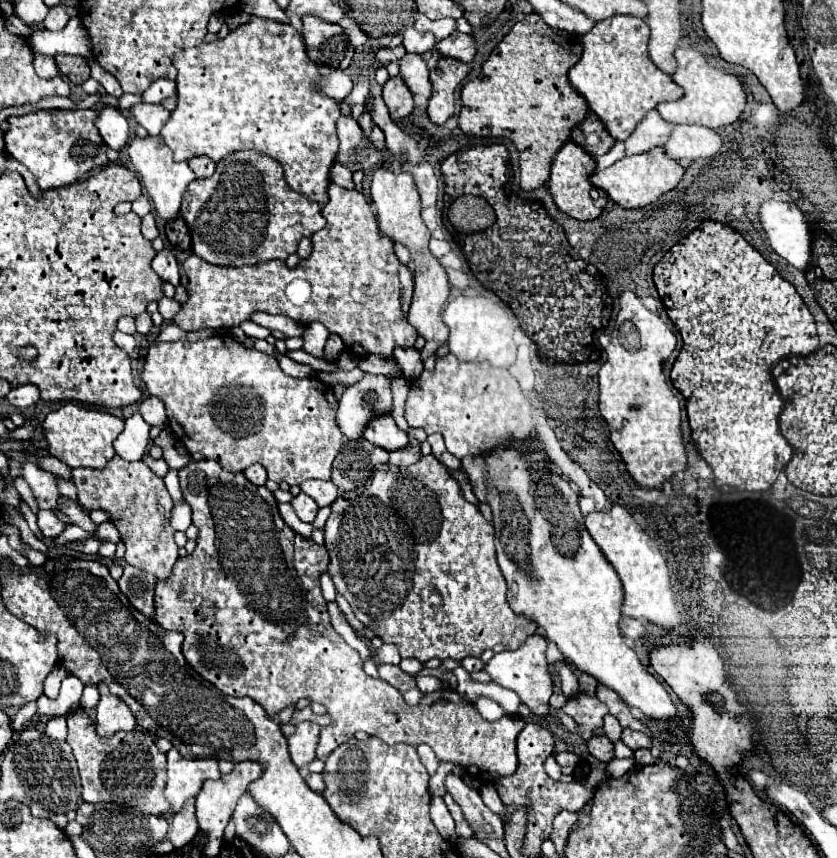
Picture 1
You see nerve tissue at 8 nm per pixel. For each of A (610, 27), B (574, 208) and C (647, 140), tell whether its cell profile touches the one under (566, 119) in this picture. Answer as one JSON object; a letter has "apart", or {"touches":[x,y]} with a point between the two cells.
{"A":{"touches":[569,79]},"B":{"touches":[554,158]},"C":"apart"}

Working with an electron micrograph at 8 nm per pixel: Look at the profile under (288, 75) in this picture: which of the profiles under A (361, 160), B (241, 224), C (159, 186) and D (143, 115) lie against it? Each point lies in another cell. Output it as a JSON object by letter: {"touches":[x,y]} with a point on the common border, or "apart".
{"A":{"touches":[337,138]},"B":{"touches":[282,171]},"C":{"touches":[171,150]},"D":{"touches":[165,123]}}

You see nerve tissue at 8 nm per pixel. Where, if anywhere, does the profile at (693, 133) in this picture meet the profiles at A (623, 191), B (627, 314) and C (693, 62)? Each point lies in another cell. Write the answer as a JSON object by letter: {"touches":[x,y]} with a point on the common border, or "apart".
{"A":{"touches":[669,155]},"B":"apart","C":{"touches":[711,128]}}

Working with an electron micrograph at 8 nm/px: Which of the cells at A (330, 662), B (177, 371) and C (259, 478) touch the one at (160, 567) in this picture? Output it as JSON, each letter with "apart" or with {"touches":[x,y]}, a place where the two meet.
{"A":{"touches":[171,571]},"B":"apart","C":"apart"}

